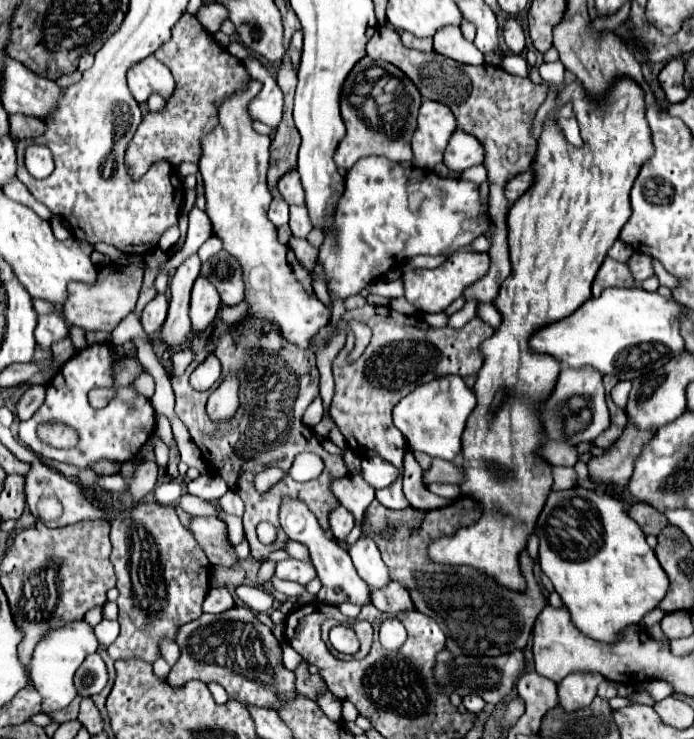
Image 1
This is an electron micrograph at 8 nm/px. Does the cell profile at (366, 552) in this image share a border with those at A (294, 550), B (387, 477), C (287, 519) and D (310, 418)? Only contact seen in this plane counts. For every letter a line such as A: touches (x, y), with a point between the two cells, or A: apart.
A: apart
B: apart
C: touches (357, 571)
D: apart

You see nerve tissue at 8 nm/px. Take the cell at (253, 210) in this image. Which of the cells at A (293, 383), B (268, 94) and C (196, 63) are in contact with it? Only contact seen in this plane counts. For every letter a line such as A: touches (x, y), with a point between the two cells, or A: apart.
A: touches (280, 333)
B: touches (252, 98)
C: touches (218, 118)

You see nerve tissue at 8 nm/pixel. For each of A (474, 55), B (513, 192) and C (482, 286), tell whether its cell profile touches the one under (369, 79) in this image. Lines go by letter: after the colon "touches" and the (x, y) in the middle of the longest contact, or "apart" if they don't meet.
A: apart
B: apart
C: touches (401, 70)

